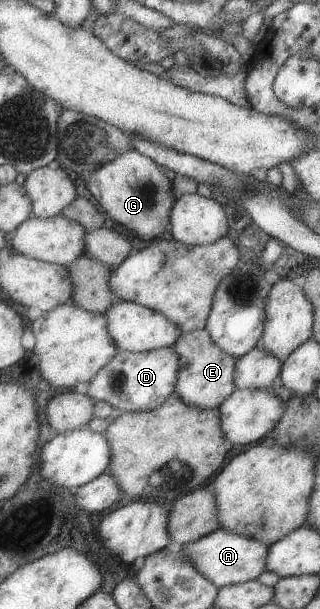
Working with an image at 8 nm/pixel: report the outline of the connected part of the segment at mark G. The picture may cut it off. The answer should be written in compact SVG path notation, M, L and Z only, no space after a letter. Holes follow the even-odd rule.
M134 148L122 152L111 162L101 165L89 176L89 192L105 210L109 223L125 226L141 240L167 237L170 230L170 212L174 204L172 181L148 156ZM165 234L165 236L163 236Z

